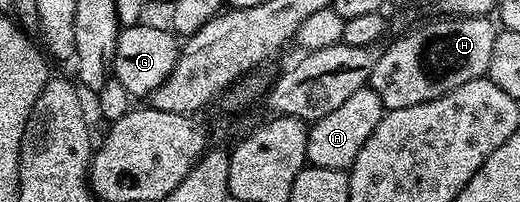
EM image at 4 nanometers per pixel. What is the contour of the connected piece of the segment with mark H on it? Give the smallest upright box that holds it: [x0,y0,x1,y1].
[368,16,498,110]

